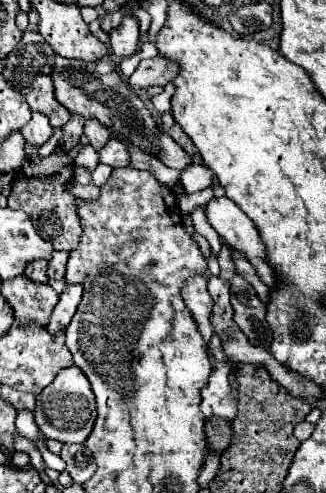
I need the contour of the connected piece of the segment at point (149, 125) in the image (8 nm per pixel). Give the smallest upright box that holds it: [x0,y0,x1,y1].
[52,55,190,171]

